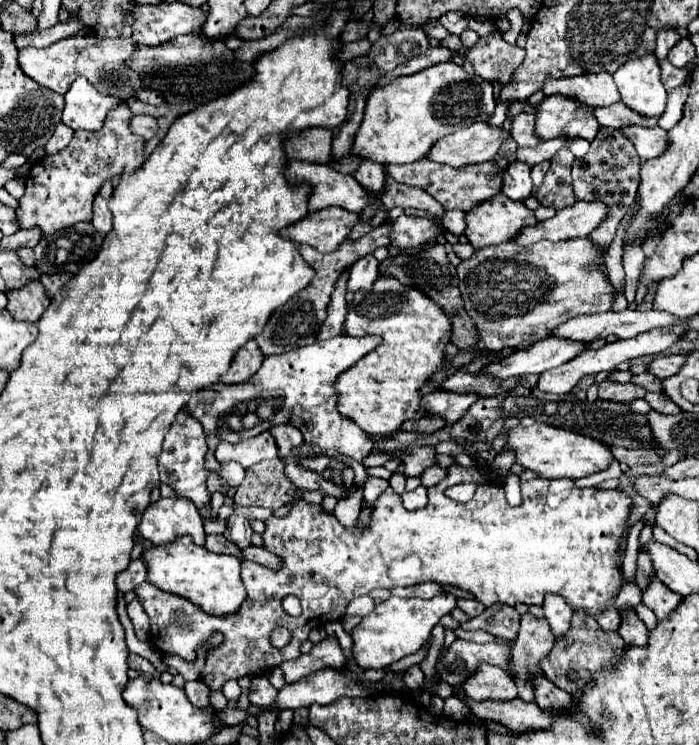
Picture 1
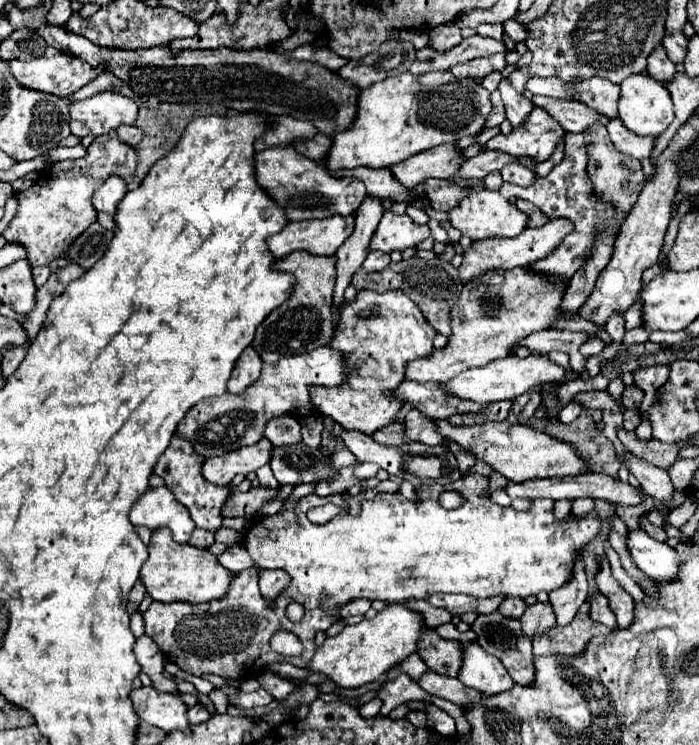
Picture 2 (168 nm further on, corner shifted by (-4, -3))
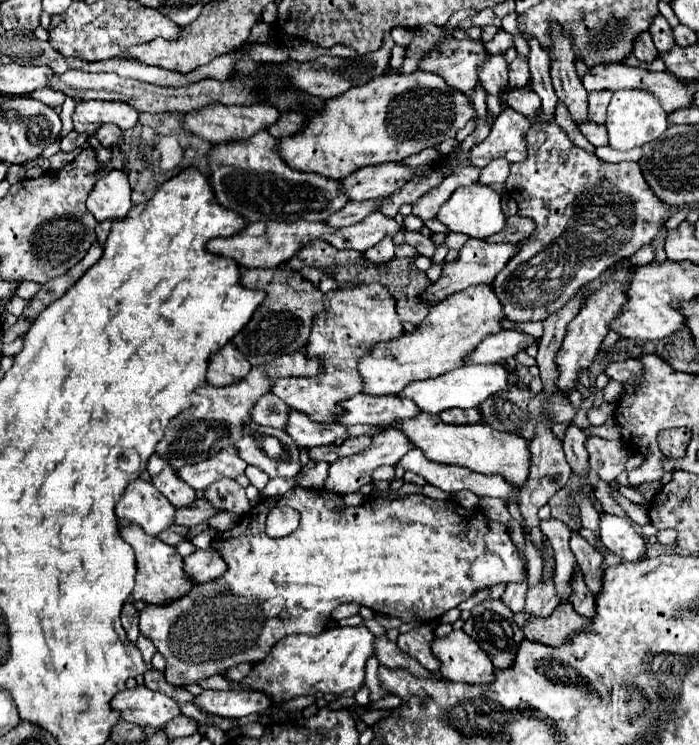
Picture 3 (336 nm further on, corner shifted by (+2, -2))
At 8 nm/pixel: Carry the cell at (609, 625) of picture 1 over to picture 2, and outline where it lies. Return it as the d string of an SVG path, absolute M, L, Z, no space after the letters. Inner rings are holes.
M594 593L588 603L590 603L590 617L592 617L594 621L604 623L604 625L608 625L610 629L616 629L616 617L614 617L614 613L610 611L608 599L606 599L604 595Z

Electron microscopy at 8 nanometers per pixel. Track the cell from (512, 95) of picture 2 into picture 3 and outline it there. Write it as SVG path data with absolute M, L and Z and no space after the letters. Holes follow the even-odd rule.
M490 56L490 60L482 64L480 84L488 94L502 96L504 88L508 86L508 64L504 56Z

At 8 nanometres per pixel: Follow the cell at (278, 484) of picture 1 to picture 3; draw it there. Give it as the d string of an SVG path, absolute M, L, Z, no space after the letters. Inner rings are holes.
M198 498L192 508L180 508L180 510L176 510L176 524L192 528L192 526L198 526L198 524L206 522L210 516L214 516L218 512L220 510L216 510L206 498Z

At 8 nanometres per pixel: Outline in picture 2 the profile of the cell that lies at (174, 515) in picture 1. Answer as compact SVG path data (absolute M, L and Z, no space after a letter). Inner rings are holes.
M158 487L148 489L130 509L130 521L134 525L144 525L148 529L168 527L172 531L174 541L186 543L190 539L192 529L196 527L190 519L188 509L178 503L170 489Z

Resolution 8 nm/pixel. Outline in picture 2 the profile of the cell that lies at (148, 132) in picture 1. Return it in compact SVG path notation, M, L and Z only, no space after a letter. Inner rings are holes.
M120 125L118 127L118 139L122 139L128 145L138 145L142 141L142 131L136 125Z

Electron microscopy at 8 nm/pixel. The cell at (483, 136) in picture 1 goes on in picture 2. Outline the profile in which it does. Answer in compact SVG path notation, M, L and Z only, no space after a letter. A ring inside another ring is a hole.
M450 143L428 149L426 153L418 153L418 157L410 157L406 161L400 161L398 165L390 165L388 169L398 183L406 185L406 189L412 189L430 177L448 179L460 169L462 163L464 159L460 155L460 149Z

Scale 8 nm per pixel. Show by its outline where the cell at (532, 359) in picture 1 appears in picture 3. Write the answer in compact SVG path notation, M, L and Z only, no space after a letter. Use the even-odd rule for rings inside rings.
M468 364L464 368L456 368L432 380L408 384L408 388L400 392L400 396L412 398L420 406L420 410L428 414L440 414L442 410L448 410L448 408L474 408L474 406L480 406L490 396L508 390L512 386L510 374L512 372L504 364Z

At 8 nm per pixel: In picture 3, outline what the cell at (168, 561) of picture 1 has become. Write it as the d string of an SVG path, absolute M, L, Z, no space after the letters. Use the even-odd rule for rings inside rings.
M130 524L126 528L120 528L120 536L134 548L136 552L136 564L138 564L138 574L136 574L136 584L132 590L134 600L142 600L146 604L168 604L192 590L192 580L186 578L184 574L184 558L178 554L176 546L170 546L162 542L156 536L146 534L140 526Z

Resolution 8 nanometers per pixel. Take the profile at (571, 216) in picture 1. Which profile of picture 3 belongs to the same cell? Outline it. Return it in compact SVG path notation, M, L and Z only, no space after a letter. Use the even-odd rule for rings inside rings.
M470 238L464 248L460 250L458 258L454 262L446 262L444 264L444 270L442 270L442 276L432 284L432 288L428 288L428 292L424 292L426 300L428 302L438 302L438 300L444 300L446 296L454 294L454 292L462 292L470 286L476 286L476 284L484 284L484 282L492 282L494 276L508 264L508 260L512 260L516 256L516 252L520 252L520 244L490 244L486 240L478 240L478 238Z

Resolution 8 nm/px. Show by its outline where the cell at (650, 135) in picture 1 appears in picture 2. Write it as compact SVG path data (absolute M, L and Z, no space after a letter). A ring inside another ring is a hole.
M612 119L608 125L606 125L608 133L610 133L610 141L614 143L614 147L620 151L620 153L626 153L626 155L632 155L636 159L646 159L650 157L650 151L654 147L654 137L640 137L640 135L634 135L630 133L620 119Z

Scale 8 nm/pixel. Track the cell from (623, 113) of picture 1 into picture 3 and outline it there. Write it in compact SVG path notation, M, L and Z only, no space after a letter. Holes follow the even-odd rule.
M524 86L508 92L508 106L524 116L536 116L538 110L542 108L542 100L532 88Z

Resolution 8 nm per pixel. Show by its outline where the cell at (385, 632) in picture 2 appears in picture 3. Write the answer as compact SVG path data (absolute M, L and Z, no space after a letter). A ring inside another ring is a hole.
M364 624L328 628L316 636L292 634L280 640L280 644L276 644L276 648L272 648L272 652L252 668L242 684L272 696L276 718L280 716L280 702L292 696L346 690L358 692L364 686L366 662L374 656L374 640L376 636Z

